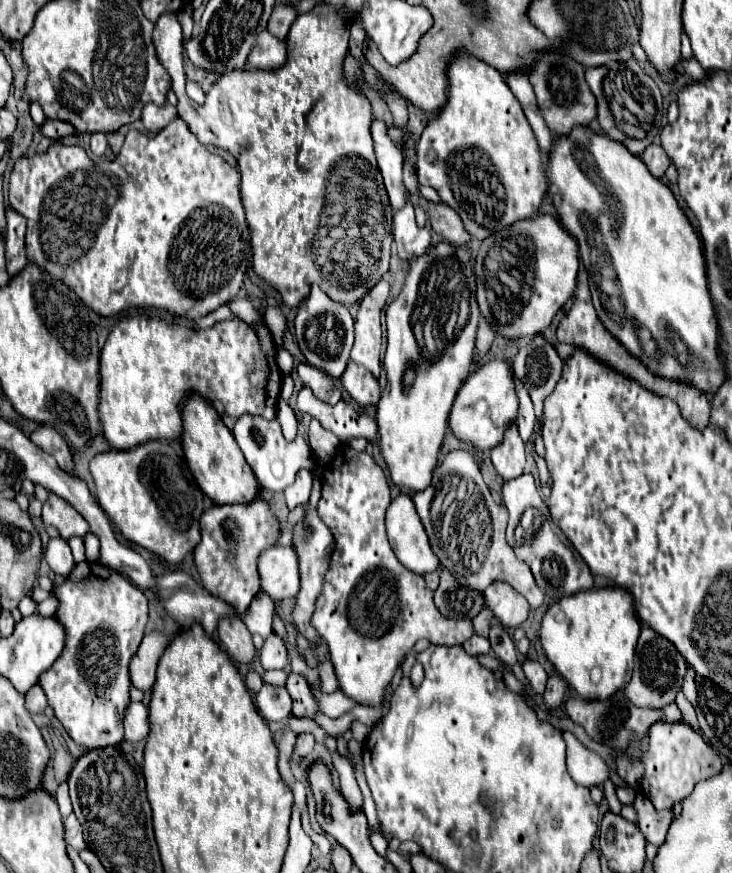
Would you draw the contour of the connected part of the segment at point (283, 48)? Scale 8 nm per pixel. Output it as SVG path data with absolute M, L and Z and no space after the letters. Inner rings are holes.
M267 30L263 34L259 34L247 66L251 70L275 70L279 66L283 66L283 62L287 60L287 44L273 38Z

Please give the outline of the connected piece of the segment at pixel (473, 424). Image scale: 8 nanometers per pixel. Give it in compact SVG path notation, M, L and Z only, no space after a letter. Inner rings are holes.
M493 360L477 368L463 384L449 416L449 428L461 442L471 442L477 450L493 450L501 442L503 430L517 416L517 396L511 368L505 362Z

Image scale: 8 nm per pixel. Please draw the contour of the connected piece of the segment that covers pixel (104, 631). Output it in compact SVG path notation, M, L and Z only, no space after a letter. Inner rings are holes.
M81 562L67 576L63 586L53 590L57 598L55 618L65 628L65 648L59 660L49 672L39 680L47 704L53 708L59 722L65 726L75 744L85 748L105 748L123 742L123 712L129 706L129 686L127 686L127 666L139 642L145 636L145 626L149 620L149 602L145 594L127 582L117 570L111 570L99 562Z

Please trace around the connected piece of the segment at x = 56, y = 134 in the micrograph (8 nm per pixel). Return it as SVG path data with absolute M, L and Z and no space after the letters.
M47 120L41 126L41 132L51 140L59 140L63 136L75 136L77 134L77 130L73 126L67 126L67 122L59 122L59 120Z

